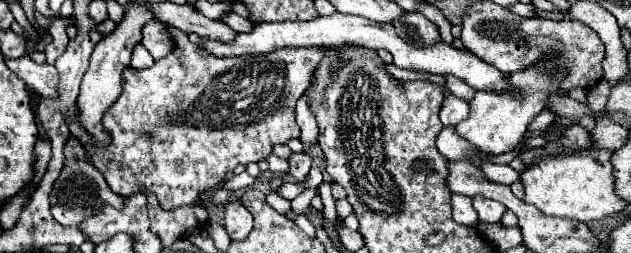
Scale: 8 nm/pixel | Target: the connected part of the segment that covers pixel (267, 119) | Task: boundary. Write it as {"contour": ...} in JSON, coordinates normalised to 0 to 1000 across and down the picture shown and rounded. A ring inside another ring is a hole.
{"contour":[[[277,126],[277,142],[281,142],[281,190],[271,213],[265,213],[261,229],[249,237],[239,269],[230,269],[230,277],[198,269],[198,292],[195,292],[198,356],[195,356],[192,387],[166,443],[166,466],[163,466],[163,498],[179,538],[179,561],[176,561],[176,577],[170,577],[170,593],[157,601],[157,593],[144,585],[144,601],[141,601],[144,625],[147,625],[147,656],[166,696],[166,711],[176,735],[179,759],[198,775],[198,767],[214,767],[223,743],[233,743],[252,783],[252,806],[261,830],[274,830],[274,822],[284,822],[284,814],[293,814],[293,806],[303,806],[303,814],[319,806],[319,767],[328,767],[338,743],[344,743],[357,711],[357,696],[372,672],[376,648],[398,648],[398,640],[407,640],[414,625],[423,625],[433,601],[433,577],[452,569],[461,545],[474,545],[477,514],[468,482],[468,403],[490,348],[496,285],[502,277],[506,245],[512,237],[515,206],[521,198],[521,190],[477,190],[477,198],[445,190],[445,198],[433,198],[426,213],[385,213],[385,221],[341,229],[338,213],[328,213],[325,198],[315,198],[309,174],[303,174],[296,134]],[[166,640],[179,640],[179,656],[173,656],[173,672],[166,672]]]}

